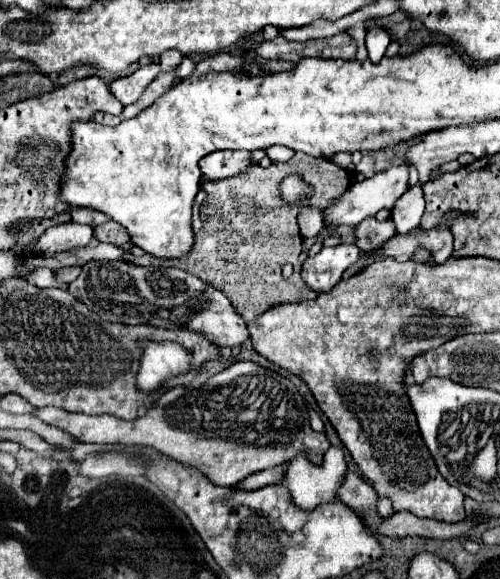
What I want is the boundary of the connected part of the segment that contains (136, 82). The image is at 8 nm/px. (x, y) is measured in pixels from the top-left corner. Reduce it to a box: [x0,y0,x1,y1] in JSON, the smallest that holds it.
[108,63,160,107]

